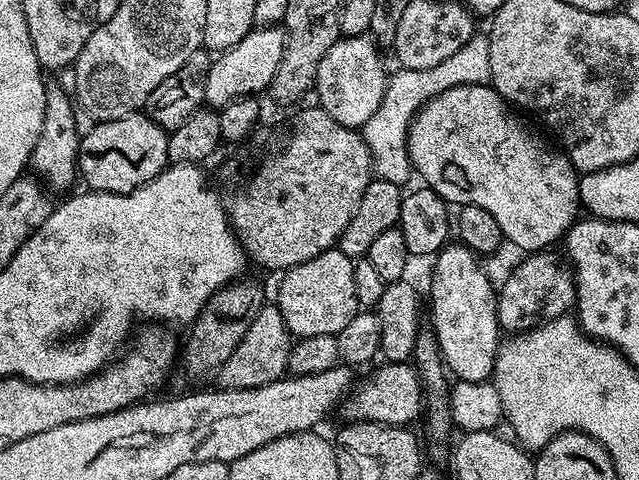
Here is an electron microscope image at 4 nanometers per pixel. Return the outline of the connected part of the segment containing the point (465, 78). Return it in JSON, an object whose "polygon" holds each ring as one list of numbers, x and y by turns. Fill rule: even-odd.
{"polygon":[[480,33,473,35,470,42,458,49,458,53,446,57,442,65,434,65,434,69,400,69,397,72,396,76,388,79,382,105,378,113,374,113,374,117,364,123,362,134,372,154,375,178,404,185,414,175,412,158,408,156,408,131,412,128,412,120,425,104,446,93,448,89,489,82,490,49,487,38]]}

